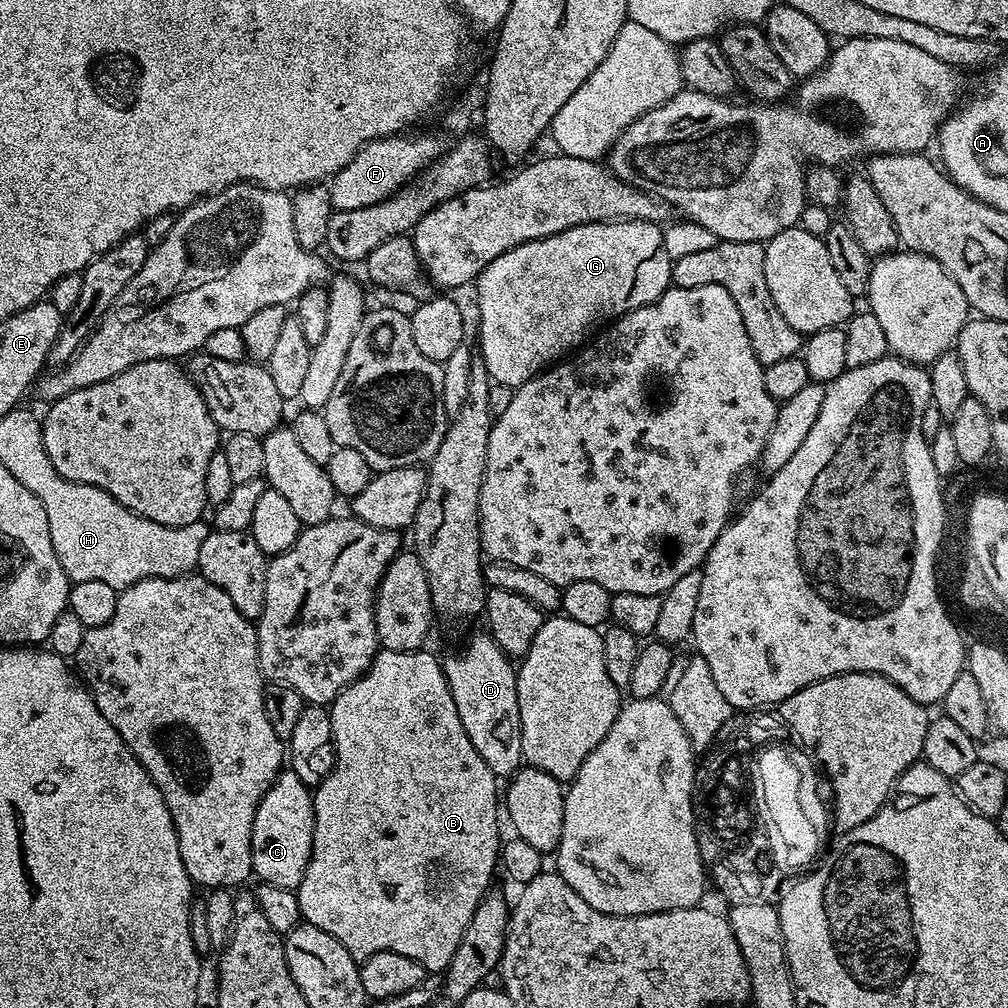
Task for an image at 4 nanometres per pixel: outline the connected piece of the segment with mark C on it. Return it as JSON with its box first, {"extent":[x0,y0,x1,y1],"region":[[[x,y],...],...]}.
{"extent":[252,770,314,889],"region":[[[291,770],[281,771],[262,798],[252,827],[252,871],[257,881],[297,889],[306,874],[314,842],[314,792]]]}

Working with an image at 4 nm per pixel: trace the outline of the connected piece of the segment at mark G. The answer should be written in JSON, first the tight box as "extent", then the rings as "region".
{"extent":[474,220,672,390],"region":[[[603,220],[597,224],[574,226],[570,230],[562,230],[553,236],[520,244],[506,254],[494,258],[494,262],[487,264],[474,281],[476,312],[480,315],[480,352],[478,348],[478,356],[484,361],[489,381],[493,384],[505,384],[514,390],[518,389],[527,380],[534,379],[549,366],[555,365],[561,358],[567,357],[577,346],[583,345],[585,343],[584,335],[587,334],[588,328],[594,327],[595,324],[603,325],[605,322],[615,320],[618,316],[625,316],[635,308],[652,304],[672,284],[672,262],[666,254],[664,228],[661,225],[650,223],[649,220]]]}

